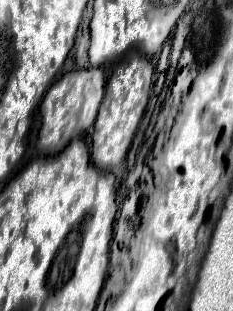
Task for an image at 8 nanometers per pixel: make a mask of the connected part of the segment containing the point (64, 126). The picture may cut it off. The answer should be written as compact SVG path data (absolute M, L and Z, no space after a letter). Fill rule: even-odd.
M98 67L70 71L62 79L58 79L46 93L44 101L40 103L42 125L38 131L38 151L44 155L58 155L74 137L80 137L88 127L94 125L102 95L104 95L106 77L104 71Z

